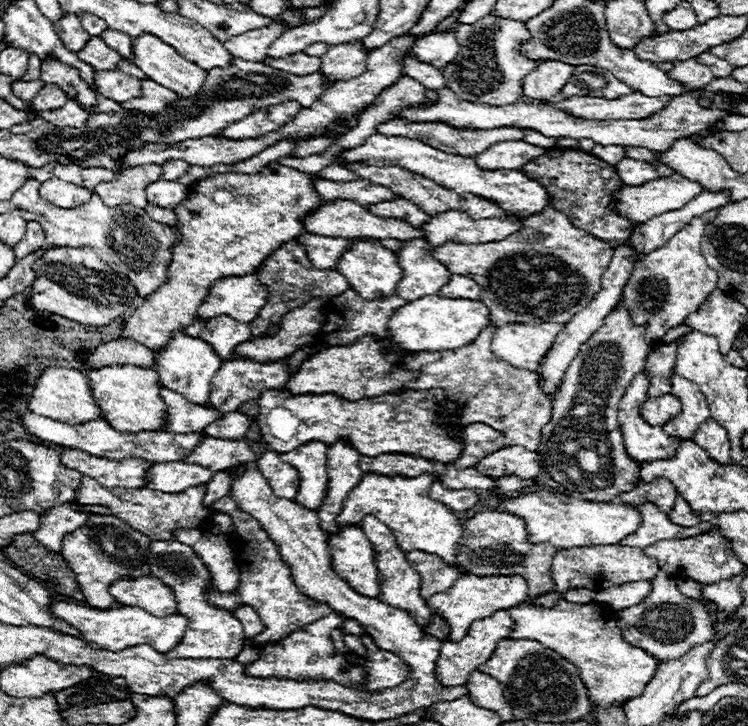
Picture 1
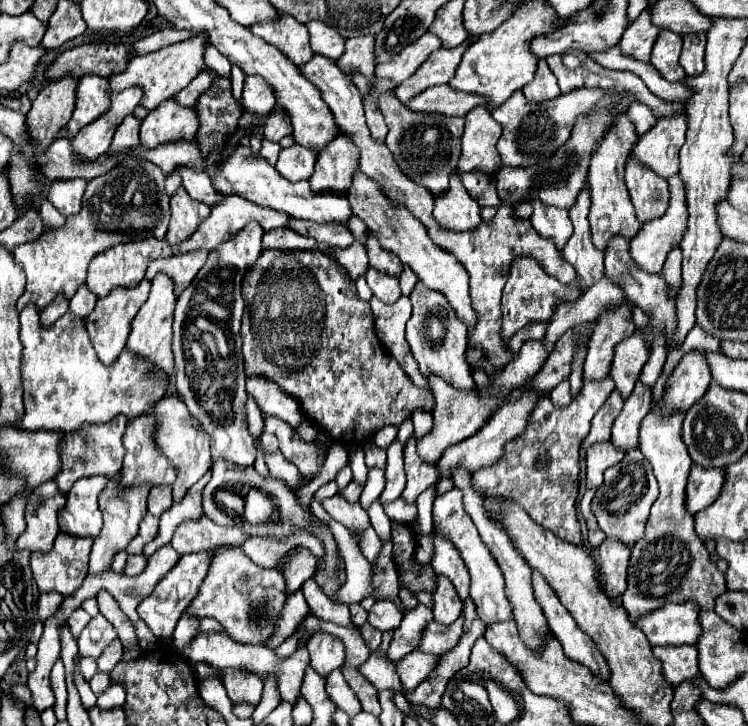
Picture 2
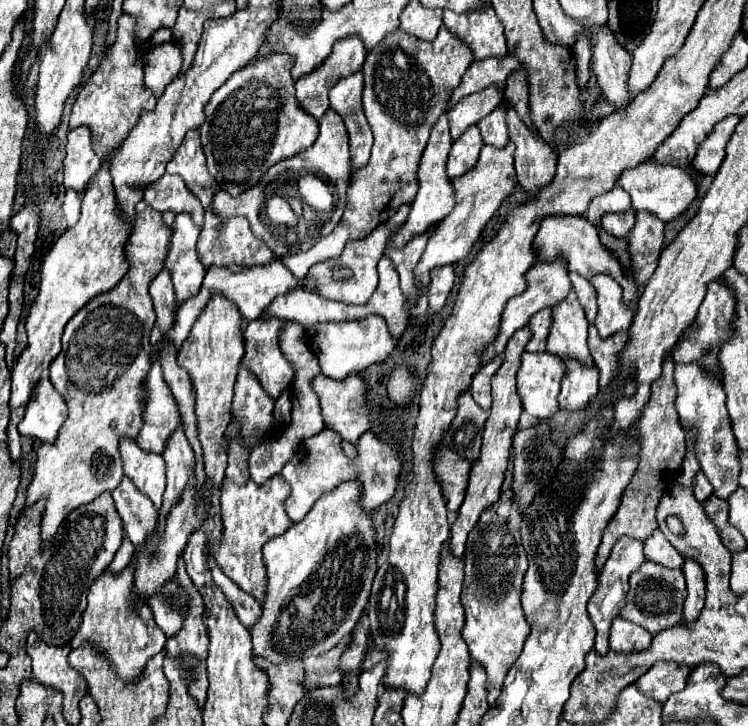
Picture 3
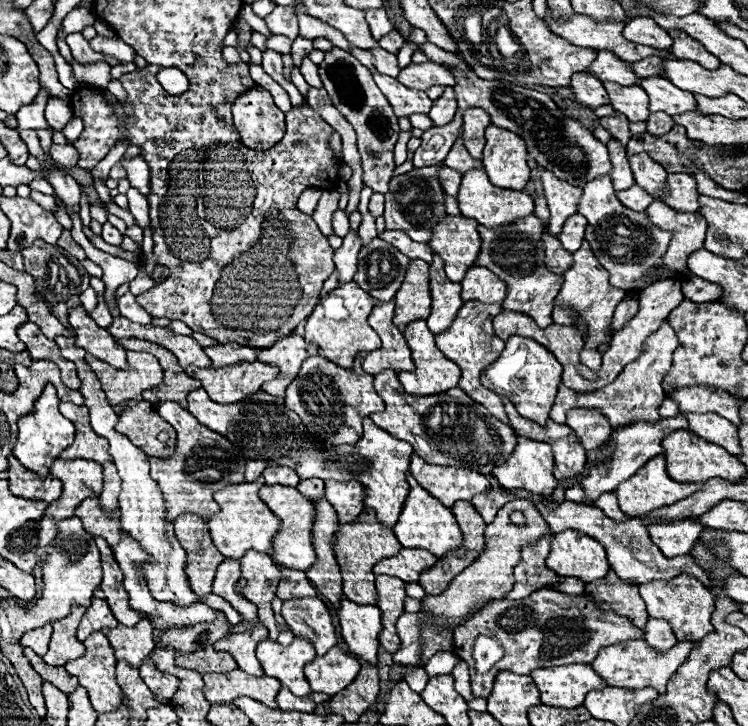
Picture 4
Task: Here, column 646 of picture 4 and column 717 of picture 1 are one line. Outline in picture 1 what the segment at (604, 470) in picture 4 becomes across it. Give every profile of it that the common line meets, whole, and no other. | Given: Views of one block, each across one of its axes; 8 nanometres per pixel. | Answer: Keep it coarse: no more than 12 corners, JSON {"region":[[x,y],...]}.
{"region":[[706,420],[690,440],[716,462],[730,462],[730,440],[716,420]]}

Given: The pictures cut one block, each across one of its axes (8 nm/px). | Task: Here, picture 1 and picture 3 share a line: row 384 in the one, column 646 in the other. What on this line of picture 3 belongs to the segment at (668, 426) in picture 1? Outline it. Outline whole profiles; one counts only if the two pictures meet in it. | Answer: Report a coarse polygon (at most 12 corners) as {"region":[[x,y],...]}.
{"region":[[656,662],[636,680],[638,690],[664,704],[684,690],[690,668]]}

